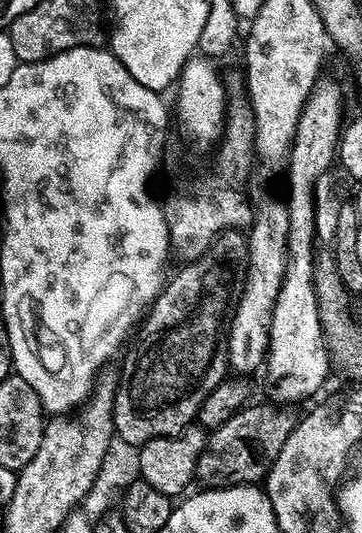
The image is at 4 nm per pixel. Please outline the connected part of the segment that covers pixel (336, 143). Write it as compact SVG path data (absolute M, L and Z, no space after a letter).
M318 80L313 85L313 91L307 96L307 104L303 108L303 112L299 116L299 124L297 125L297 132L295 134L295 140L293 141L293 148L289 153L289 168L287 171L287 182L289 178L289 194L287 193L287 207L289 210L289 231L287 232L287 246L285 248L285 275L281 281L281 287L279 288L279 296L275 300L275 308L273 309L273 315L271 316L271 332L269 333L269 352L267 355L267 361L263 367L263 375L269 381L269 394L274 403L277 404L293 404L289 402L301 402L304 398L309 398L321 385L325 382L325 377L330 377L330 360L329 349L325 346L325 333L321 327L321 321L319 320L319 304L317 303L317 297L315 296L315 284L313 283L313 260L315 257L316 230L314 228L314 208L313 208L313 193L317 187L317 178L324 174L330 173L331 167L334 165L335 159L339 154L339 147L341 145L341 135L343 133L343 122L341 126L341 90L333 82L325 82L326 80Z

